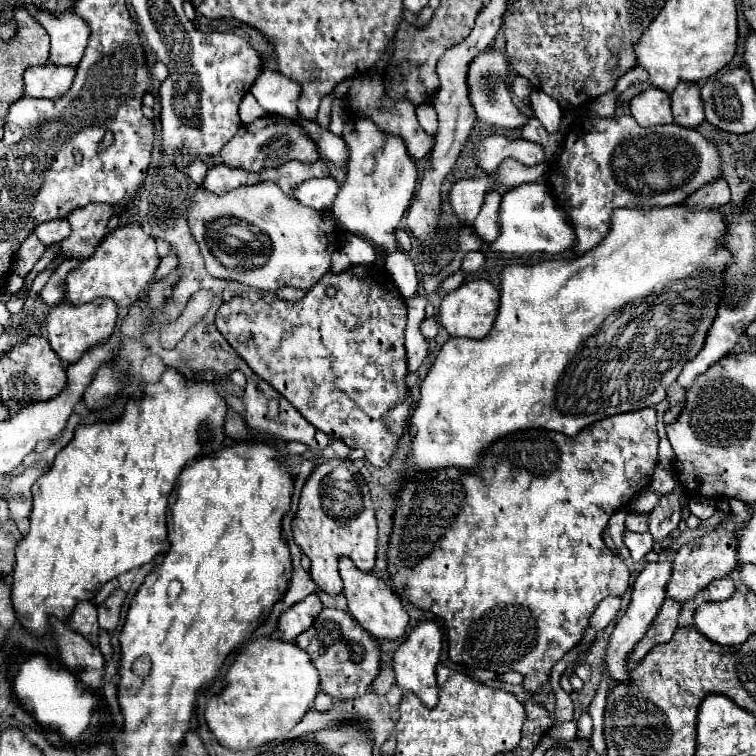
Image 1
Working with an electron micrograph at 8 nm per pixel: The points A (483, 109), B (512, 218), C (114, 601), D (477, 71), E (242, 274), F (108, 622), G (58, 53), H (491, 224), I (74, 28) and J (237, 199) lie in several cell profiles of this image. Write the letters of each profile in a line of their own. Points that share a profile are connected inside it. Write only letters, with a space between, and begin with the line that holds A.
A D
B
C F
E J
G I
H

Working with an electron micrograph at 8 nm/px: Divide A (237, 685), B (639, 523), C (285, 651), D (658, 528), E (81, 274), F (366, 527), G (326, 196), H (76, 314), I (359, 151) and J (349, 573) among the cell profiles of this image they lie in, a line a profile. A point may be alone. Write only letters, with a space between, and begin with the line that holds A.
A C
B
D
E
F
G
H
I
J

